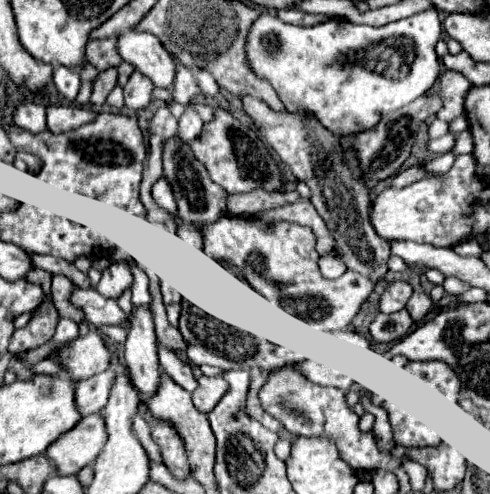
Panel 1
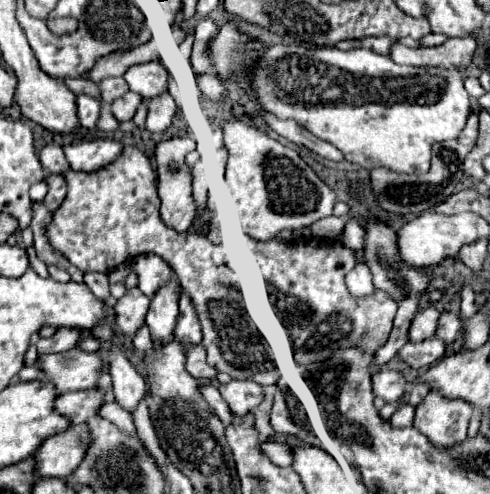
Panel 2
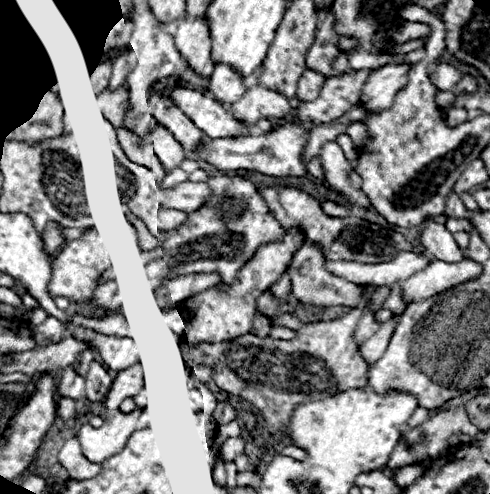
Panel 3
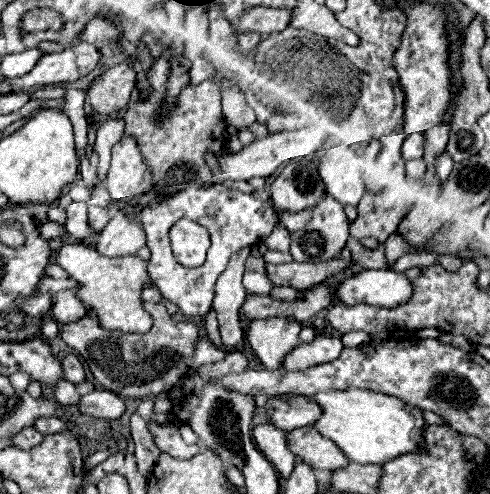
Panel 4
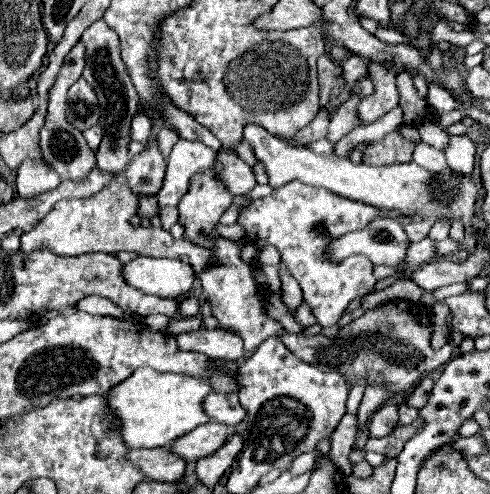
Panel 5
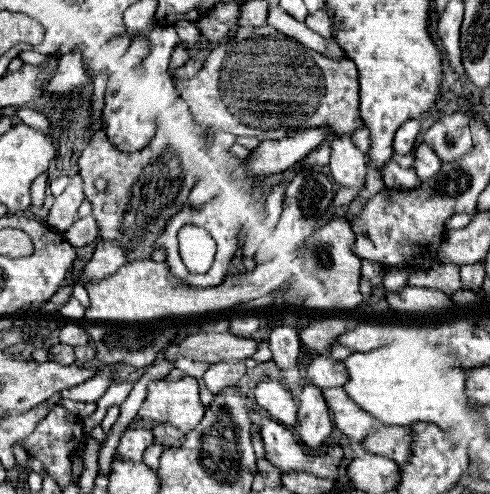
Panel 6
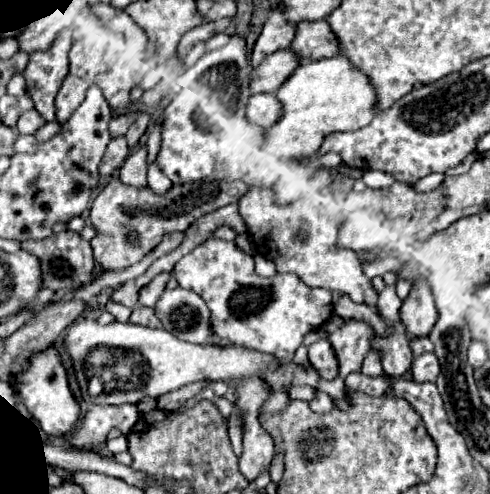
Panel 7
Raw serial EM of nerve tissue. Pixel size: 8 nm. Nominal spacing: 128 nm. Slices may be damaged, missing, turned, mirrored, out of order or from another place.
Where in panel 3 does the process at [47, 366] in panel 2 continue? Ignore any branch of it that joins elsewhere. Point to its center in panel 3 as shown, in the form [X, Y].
[260, 103]

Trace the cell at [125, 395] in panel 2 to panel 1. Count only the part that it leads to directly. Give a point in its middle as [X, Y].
[122, 470]

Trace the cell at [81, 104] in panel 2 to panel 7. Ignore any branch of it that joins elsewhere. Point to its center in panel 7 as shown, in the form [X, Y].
[424, 368]

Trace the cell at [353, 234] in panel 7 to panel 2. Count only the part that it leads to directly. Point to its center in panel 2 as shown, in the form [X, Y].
[11, 262]

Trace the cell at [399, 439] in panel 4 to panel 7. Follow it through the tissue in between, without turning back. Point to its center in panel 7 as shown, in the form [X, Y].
[321, 96]

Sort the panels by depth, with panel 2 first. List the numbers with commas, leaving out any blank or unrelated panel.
2, 1, 3, 6, 4, 5, 7

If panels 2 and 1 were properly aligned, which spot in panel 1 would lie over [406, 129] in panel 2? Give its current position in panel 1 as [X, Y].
[366, 98]

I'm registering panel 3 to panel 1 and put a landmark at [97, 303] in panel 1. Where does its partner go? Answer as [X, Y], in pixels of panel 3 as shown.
[311, 119]

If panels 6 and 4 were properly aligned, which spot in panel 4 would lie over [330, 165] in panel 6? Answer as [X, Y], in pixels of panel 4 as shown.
[326, 157]

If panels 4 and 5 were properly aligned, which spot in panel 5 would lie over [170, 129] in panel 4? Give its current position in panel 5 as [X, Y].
[384, 147]

